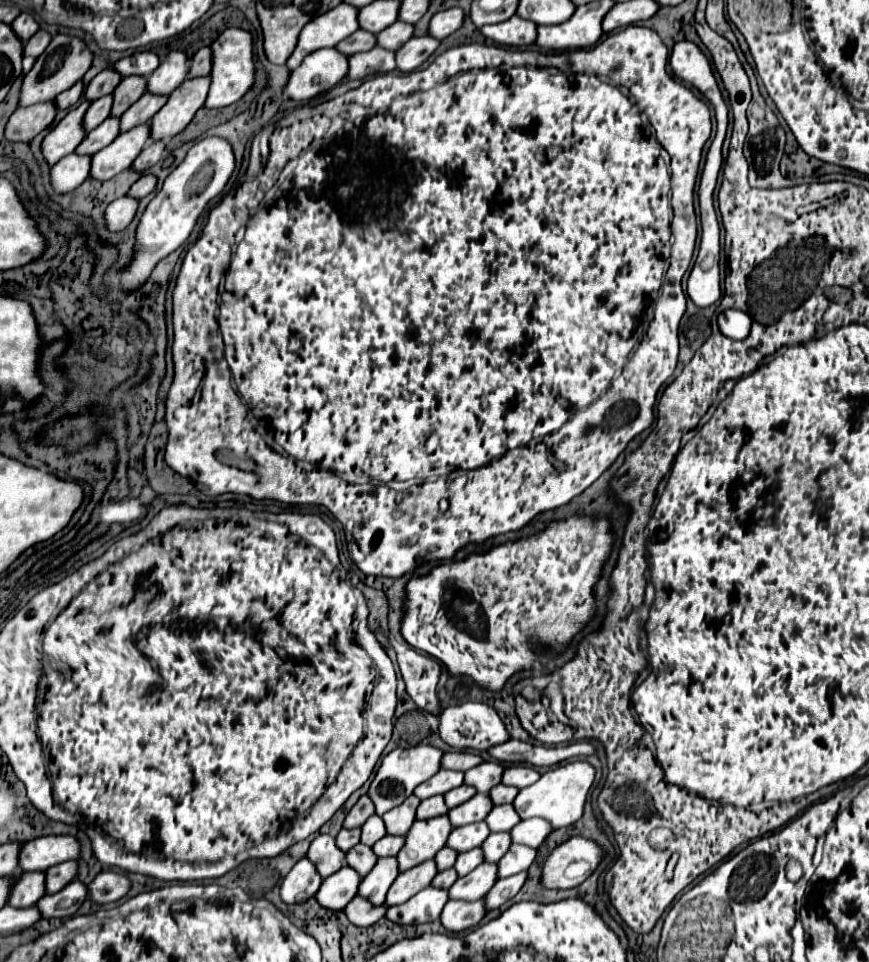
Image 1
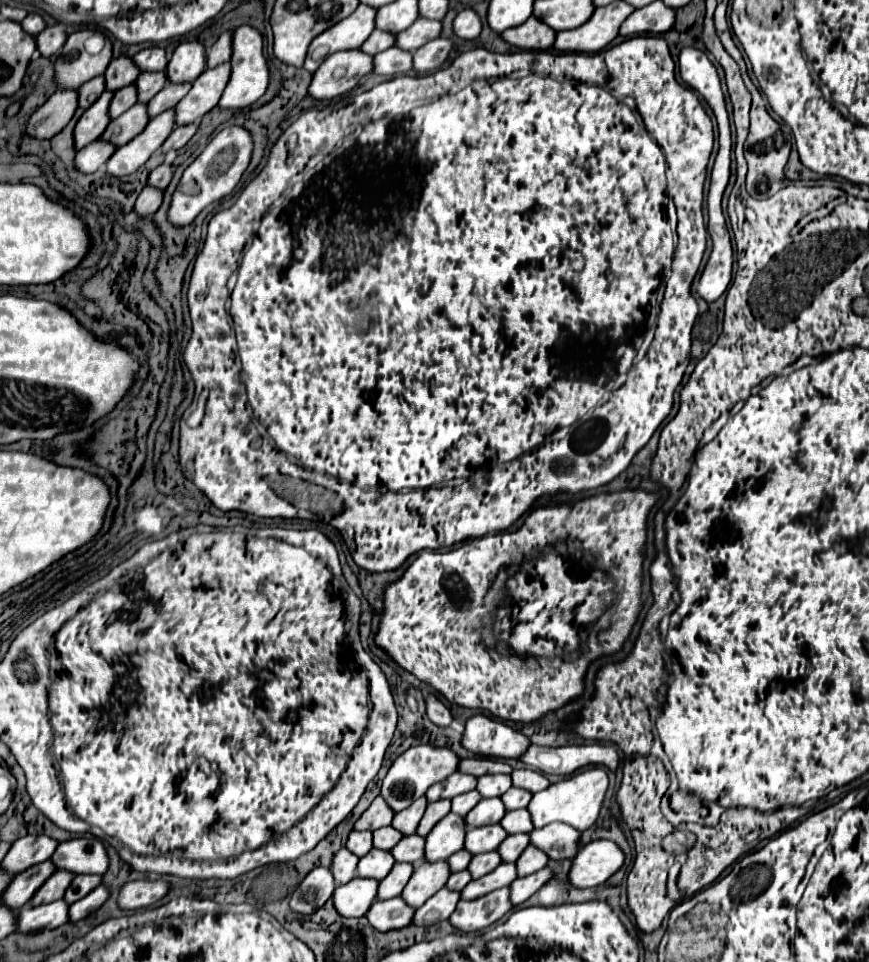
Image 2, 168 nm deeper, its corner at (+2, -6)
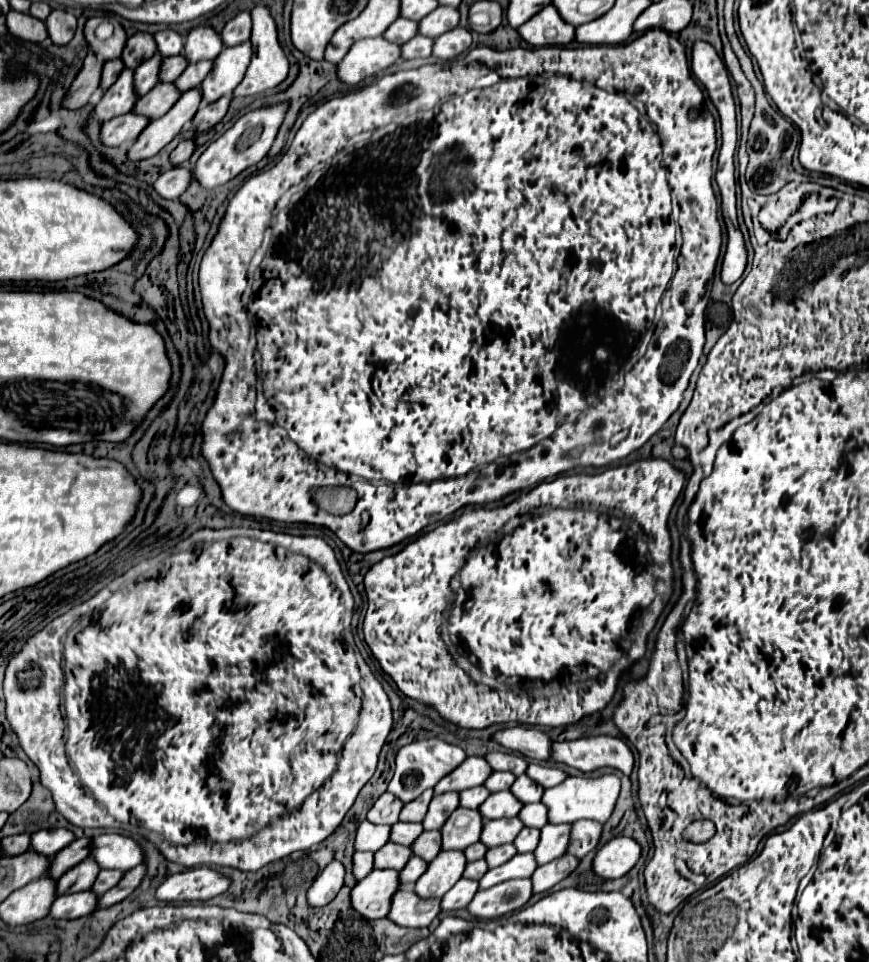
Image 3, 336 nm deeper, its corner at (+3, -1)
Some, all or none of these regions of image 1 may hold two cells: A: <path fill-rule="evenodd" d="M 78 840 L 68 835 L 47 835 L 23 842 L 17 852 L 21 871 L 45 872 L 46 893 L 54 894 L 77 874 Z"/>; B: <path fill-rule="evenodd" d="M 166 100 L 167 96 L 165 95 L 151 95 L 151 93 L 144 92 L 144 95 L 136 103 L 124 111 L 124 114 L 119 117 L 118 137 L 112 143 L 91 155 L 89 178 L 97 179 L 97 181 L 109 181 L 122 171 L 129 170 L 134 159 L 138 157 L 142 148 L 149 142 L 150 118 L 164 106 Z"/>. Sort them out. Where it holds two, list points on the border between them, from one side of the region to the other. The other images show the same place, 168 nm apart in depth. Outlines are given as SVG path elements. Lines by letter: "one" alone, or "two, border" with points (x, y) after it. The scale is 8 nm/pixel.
A: two, border (76, 860), (70, 859), (58, 862), (44, 871)
B: two, border (149, 122), (138, 124), (119, 133)

